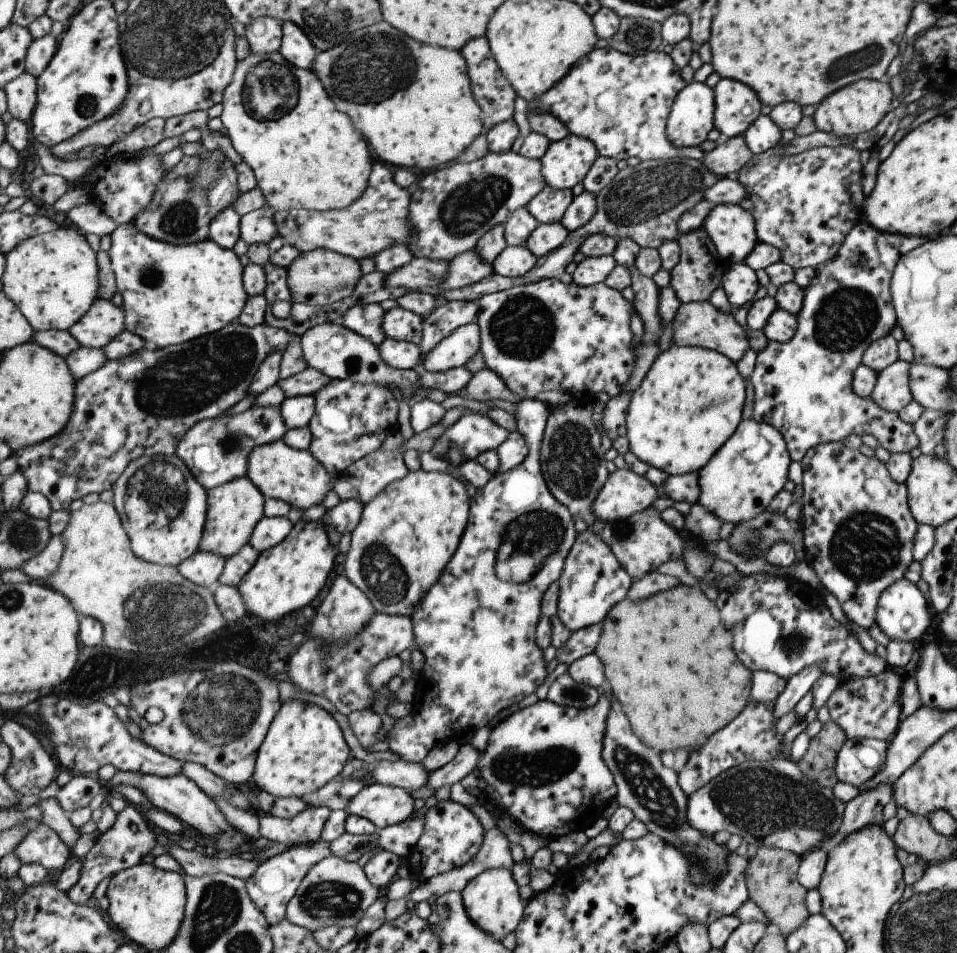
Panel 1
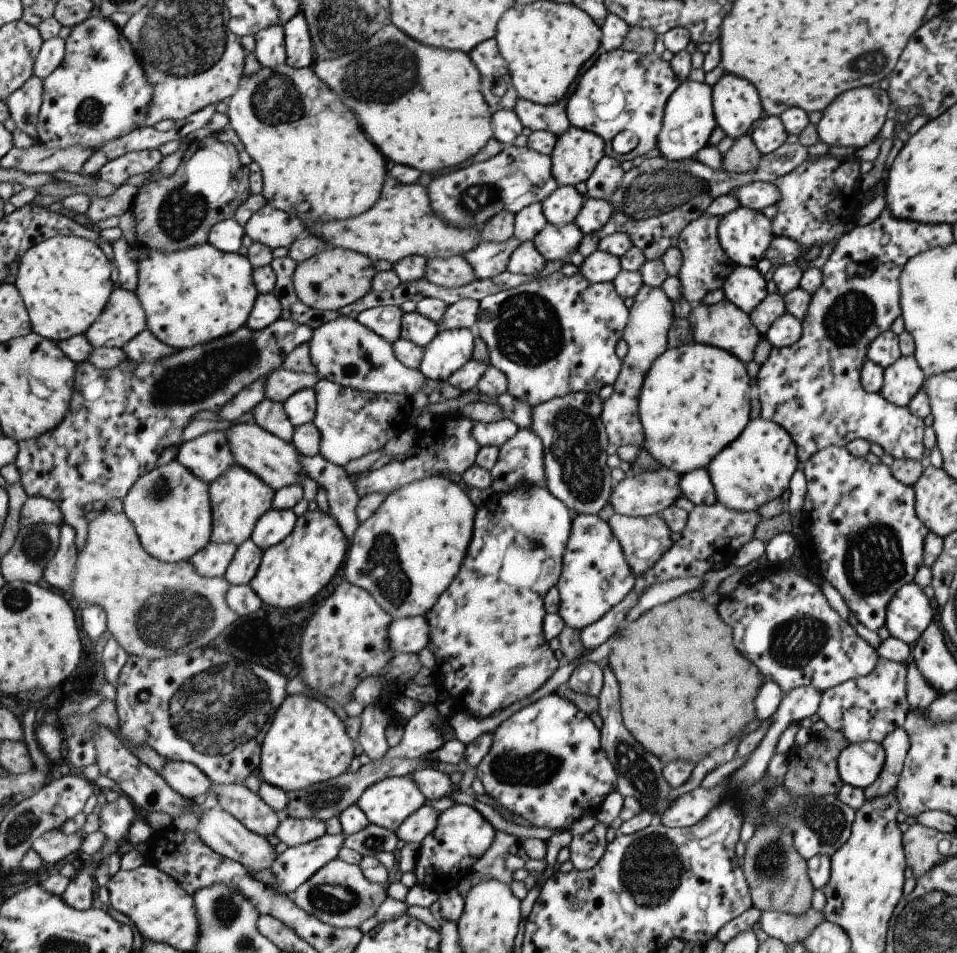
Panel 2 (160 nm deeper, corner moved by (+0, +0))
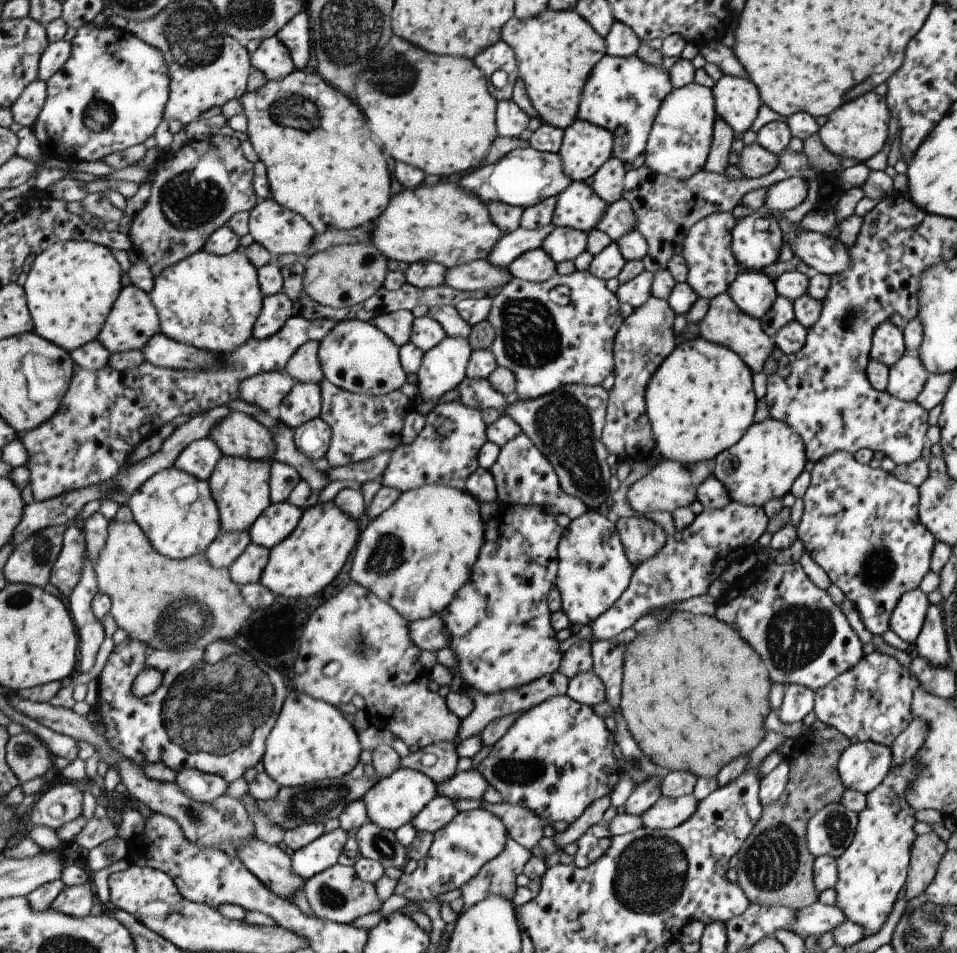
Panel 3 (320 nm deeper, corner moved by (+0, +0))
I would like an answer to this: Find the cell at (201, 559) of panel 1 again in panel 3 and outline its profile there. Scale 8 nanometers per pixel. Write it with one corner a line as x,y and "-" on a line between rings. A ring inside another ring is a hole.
222,530
206,553
213,566
218,569
229,569
251,543
250,531
225,532

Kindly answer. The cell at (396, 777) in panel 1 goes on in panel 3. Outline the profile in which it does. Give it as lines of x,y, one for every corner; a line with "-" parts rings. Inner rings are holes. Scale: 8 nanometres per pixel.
471,767
466,771
457,771
448,781
442,785
437,785
437,795
443,795
454,801
461,798
482,798
488,782
483,775

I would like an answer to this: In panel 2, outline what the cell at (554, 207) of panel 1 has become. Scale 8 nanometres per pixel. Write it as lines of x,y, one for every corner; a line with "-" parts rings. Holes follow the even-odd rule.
563,185
558,186
540,203
547,223
556,227
562,227
574,222
584,200
585,195
577,193
574,186

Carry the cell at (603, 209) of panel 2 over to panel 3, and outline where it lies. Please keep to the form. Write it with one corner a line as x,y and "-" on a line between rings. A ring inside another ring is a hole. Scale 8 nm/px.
623,198
610,203
595,229
602,230
615,243
618,238
634,230
637,219
632,206

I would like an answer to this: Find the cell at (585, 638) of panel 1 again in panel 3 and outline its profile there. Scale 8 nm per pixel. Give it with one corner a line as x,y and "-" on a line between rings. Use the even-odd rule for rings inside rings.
735,501
720,509
703,509
689,526
666,535
659,550
636,566
621,596
590,624
592,638
589,642
617,636
625,628
632,628
637,619
649,615
653,608
663,609
668,604
706,594
709,584
724,576
735,546
755,546
767,523
762,507

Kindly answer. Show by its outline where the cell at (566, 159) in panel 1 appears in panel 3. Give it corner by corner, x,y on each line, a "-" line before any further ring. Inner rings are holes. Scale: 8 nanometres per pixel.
575,119
562,129
558,150
563,172
571,181
583,181
593,175
611,155
613,137
605,127

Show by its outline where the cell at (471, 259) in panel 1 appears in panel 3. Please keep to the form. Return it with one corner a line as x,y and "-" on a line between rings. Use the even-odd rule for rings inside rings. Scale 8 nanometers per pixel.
553,223
541,228
524,229
517,227
510,233
503,235
491,249
486,258
489,264
505,267
520,254
539,249
543,239
555,228

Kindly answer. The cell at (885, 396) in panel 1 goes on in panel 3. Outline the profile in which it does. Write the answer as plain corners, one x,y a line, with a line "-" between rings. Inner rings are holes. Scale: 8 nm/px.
903,355
888,367
886,390
891,397
904,401
915,400
922,391
928,372
918,357

